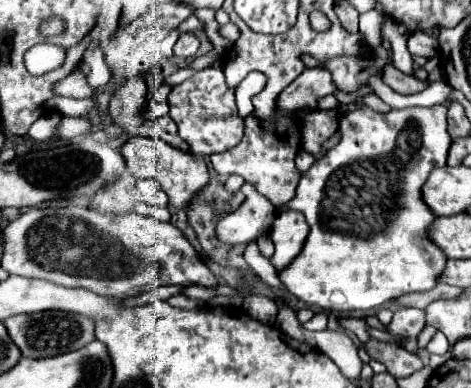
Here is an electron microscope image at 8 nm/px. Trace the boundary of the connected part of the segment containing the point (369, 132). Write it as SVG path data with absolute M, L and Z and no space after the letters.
M439 104L439 106L431 106L431 108L403 108L403 110L391 110L389 114L379 114L379 112L371 110L371 108L365 108L365 110L357 110L357 112L349 112L349 114L341 116L339 132L341 132L339 144L327 152L327 158L315 162L301 176L295 198L291 198L285 204L285 208L289 208L289 210L299 210L307 218L307 224L311 226L311 230L309 230L307 242L303 246L303 252L285 270L279 272L281 282L287 286L289 294L297 296L305 304L317 306L317 308L329 310L329 312L371 310L375 306L387 304L389 300L393 300L397 296L407 294L407 292L427 292L427 290L433 290L437 286L437 278L445 270L447 258L445 258L445 252L441 252L441 248L435 246L431 242L431 238L427 236L427 228L435 220L435 214L423 202L423 198L421 198L421 186L425 184L425 178L431 174L433 168L447 166L447 152L449 152L449 146L451 146L451 138L447 134L447 106Z

